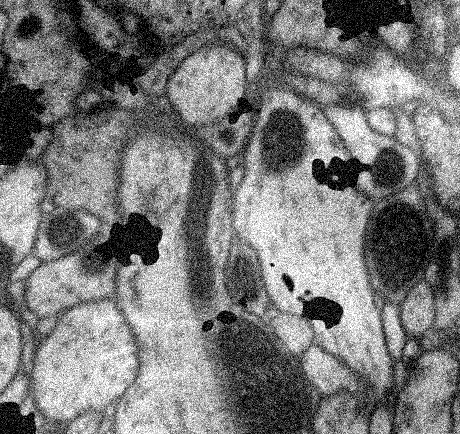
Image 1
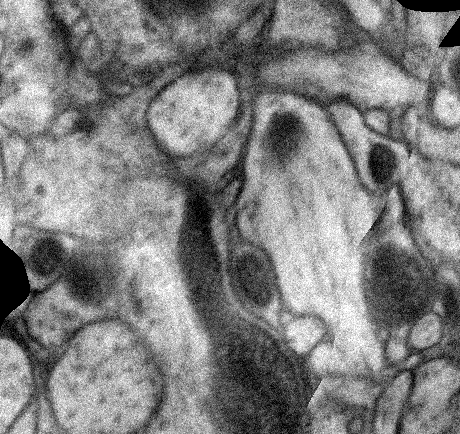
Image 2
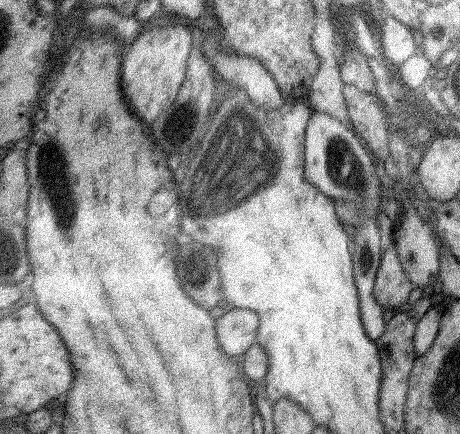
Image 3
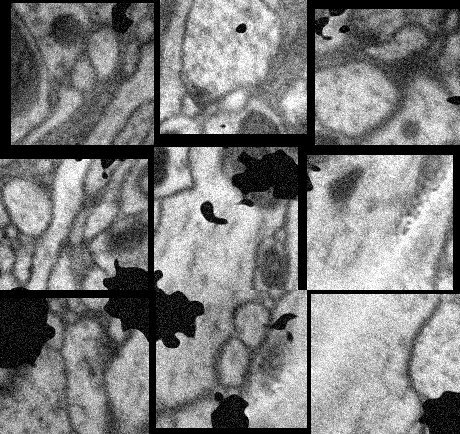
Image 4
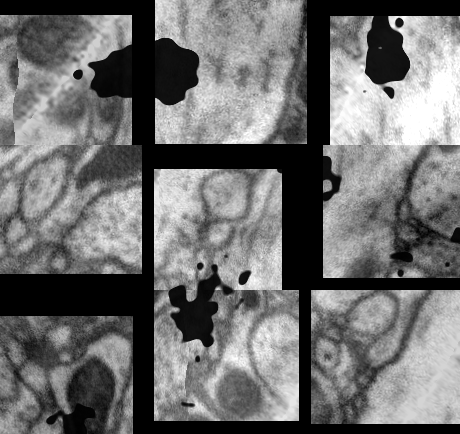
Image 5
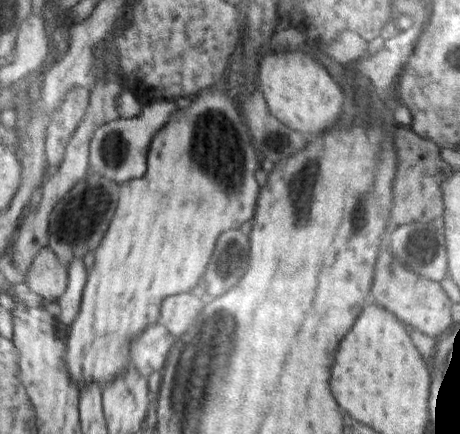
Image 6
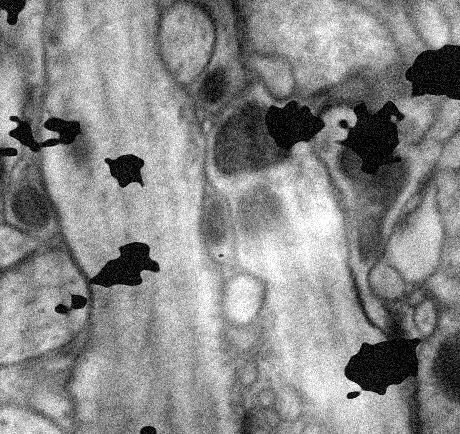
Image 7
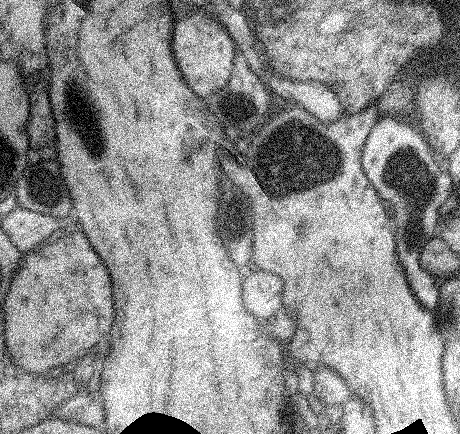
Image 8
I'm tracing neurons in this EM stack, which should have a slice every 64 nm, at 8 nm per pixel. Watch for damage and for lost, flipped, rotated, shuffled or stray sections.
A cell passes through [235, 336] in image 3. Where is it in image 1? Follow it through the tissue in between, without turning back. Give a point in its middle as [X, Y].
[294, 333]

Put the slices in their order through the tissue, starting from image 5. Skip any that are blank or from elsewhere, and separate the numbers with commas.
5, 7, 8, 3, 4, 6, 1, 2

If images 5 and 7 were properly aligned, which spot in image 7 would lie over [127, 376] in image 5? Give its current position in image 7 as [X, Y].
[321, 151]

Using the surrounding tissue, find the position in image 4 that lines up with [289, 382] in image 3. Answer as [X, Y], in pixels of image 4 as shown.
[204, 391]

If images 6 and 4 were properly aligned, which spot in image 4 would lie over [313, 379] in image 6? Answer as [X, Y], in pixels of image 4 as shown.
[384, 371]

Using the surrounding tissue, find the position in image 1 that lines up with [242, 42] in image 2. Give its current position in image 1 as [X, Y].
[253, 27]

